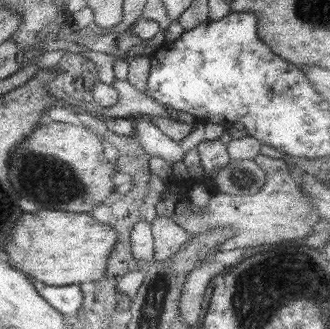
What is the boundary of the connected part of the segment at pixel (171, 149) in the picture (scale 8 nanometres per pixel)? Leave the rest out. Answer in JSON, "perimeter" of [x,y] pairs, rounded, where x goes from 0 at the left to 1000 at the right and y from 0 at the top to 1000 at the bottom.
{"perimeter":[[[409,359],[406,377],[412,380],[406,410],[424,416],[430,429],[427,465],[442,465],[458,477],[488,477],[515,492],[515,502],[564,477],[564,459],[545,438],[497,410],[452,359]]]}

